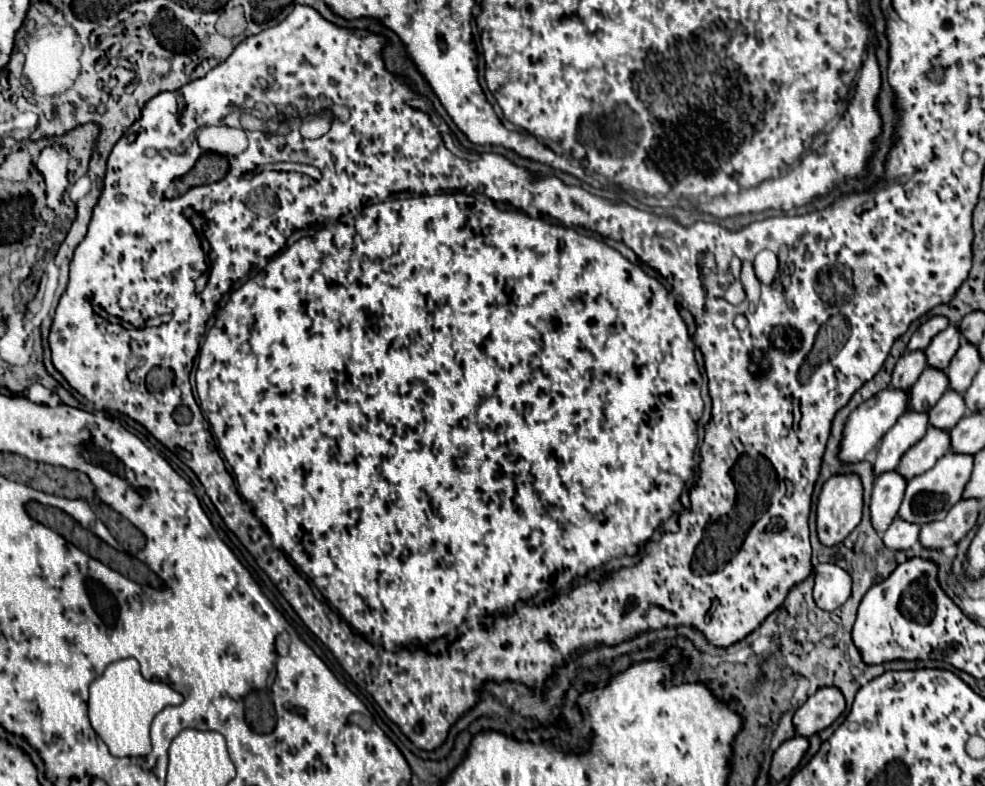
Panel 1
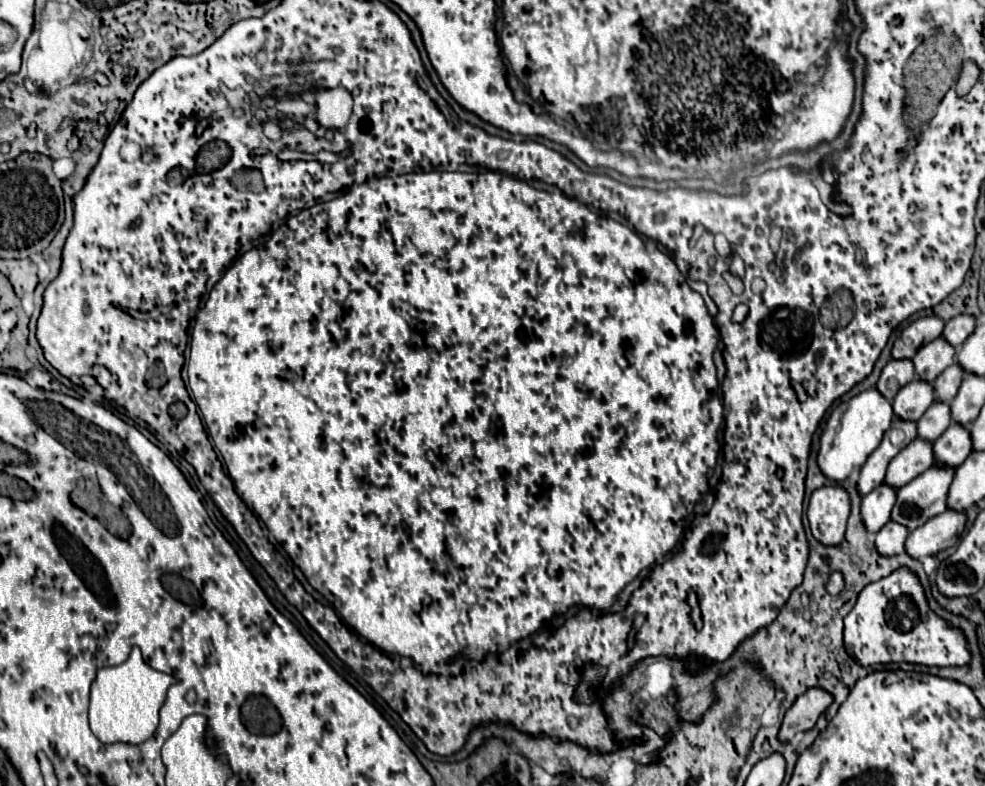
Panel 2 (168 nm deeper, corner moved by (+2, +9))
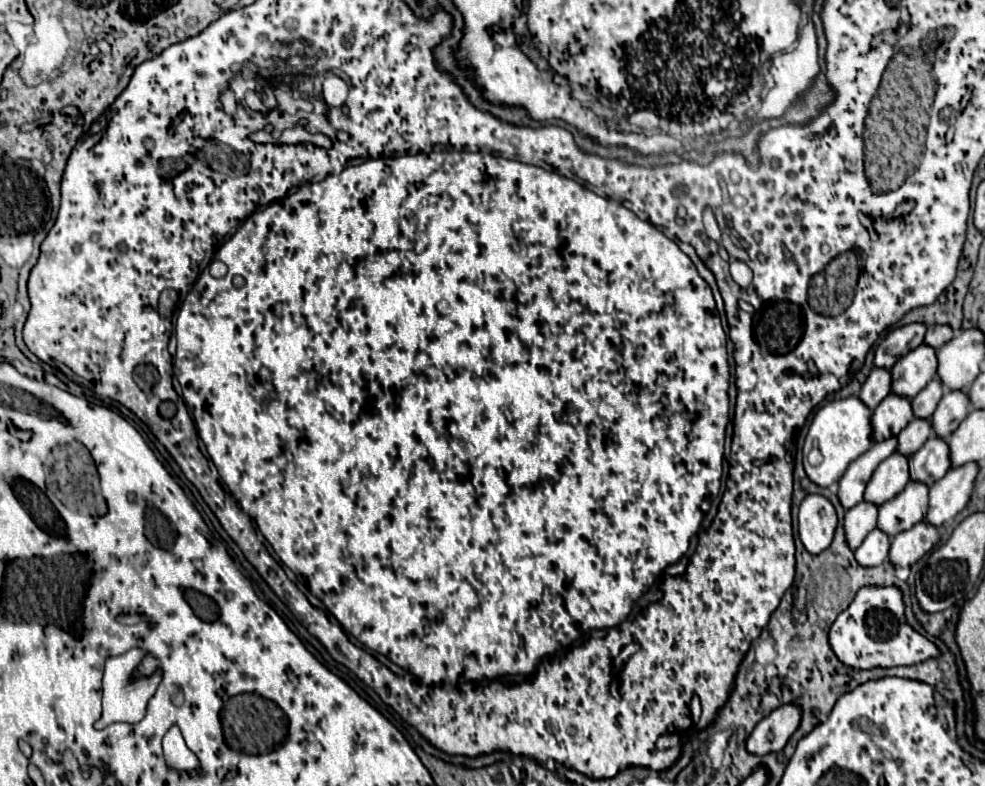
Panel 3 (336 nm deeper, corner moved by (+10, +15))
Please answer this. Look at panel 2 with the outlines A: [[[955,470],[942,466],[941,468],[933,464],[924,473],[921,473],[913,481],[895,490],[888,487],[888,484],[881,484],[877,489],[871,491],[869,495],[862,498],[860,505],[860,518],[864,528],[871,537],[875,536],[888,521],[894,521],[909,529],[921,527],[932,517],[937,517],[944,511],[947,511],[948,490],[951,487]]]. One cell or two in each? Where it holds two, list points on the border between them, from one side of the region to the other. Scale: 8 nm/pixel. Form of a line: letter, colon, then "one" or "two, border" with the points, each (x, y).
A: two, border (896, 490), (895, 503), (890, 512), (891, 519)

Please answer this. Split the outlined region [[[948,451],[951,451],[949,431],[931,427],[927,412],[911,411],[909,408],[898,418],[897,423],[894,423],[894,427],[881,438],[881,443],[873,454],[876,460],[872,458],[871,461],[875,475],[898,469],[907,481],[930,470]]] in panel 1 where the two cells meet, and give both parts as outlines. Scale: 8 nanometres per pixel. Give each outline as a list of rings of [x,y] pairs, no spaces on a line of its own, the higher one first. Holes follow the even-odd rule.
[[[906,410],[894,427],[886,432],[881,438],[881,443],[872,458],[873,471],[875,475],[882,475],[882,472],[897,469],[902,456],[917,444],[926,434],[930,427],[927,412]]]
[[[928,427],[925,436],[911,446],[897,466],[898,472],[907,480],[919,476],[934,467],[939,458],[951,451],[949,431]]]

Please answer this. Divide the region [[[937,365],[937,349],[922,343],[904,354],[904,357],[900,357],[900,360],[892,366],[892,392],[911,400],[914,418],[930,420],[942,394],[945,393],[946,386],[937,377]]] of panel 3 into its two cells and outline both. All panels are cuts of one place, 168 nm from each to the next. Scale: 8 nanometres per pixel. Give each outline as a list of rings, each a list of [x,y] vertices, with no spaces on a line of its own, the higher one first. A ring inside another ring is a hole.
[[[924,343],[892,366],[892,392],[912,400],[937,376],[937,349]]]
[[[937,376],[931,379],[911,400],[914,418],[922,417],[922,419],[930,420],[945,390],[946,386]]]

